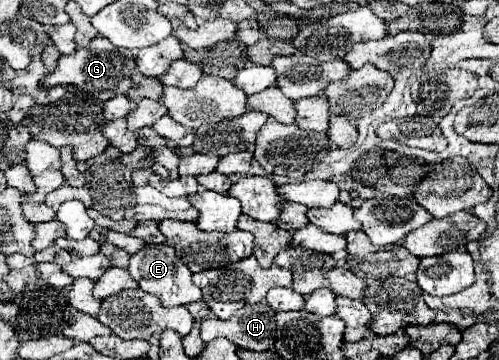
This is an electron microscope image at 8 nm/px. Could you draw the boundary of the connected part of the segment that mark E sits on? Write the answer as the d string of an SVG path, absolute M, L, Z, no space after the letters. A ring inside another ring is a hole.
M146 245L142 251L132 255L128 271L140 283L140 289L152 293L160 299L164 307L188 305L194 301L202 301L202 291L192 283L192 271L176 257L176 251L170 245Z

